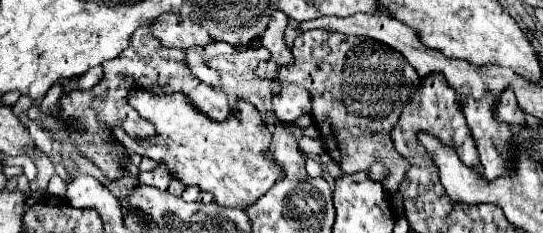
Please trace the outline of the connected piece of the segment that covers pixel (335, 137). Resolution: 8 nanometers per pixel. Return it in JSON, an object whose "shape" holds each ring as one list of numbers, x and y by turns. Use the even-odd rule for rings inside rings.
{"shape":[[315,29,301,33,293,43,293,63,279,69,283,83,301,83,311,95,311,119,319,129,327,155,339,163,345,173,367,171,375,161,387,167,383,187,395,193,407,161,391,145,389,133,401,115,409,95,419,85,419,75,401,53,379,45,369,37,343,37]]}

